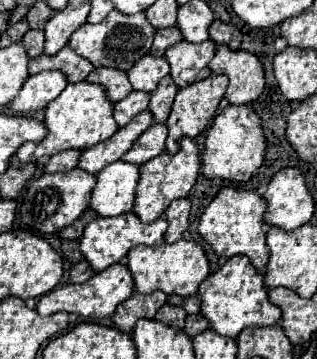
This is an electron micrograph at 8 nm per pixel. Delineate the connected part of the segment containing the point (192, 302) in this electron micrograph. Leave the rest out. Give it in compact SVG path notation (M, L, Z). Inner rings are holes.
M169 296L169 302L177 304L177 306L183 306L187 310L187 314L199 314L201 312L201 298L199 296L187 296L187 298Z

